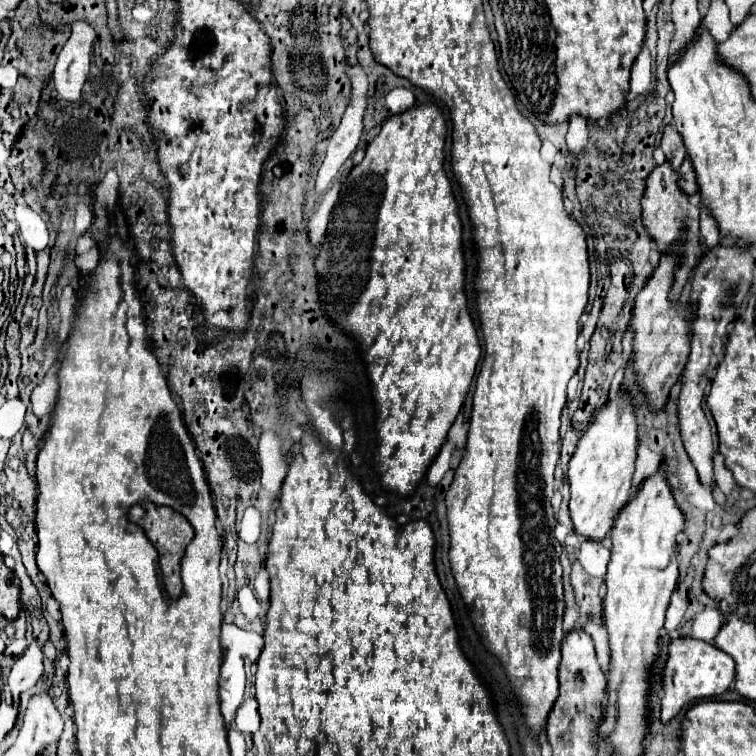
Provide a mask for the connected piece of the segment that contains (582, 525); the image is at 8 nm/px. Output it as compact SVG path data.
M618 392L614 402L604 404L598 412L594 412L592 422L578 442L578 448L568 466L568 482L570 482L570 518L574 524L574 532L602 542L614 526L618 512L628 502L628 490L634 474L636 462L636 418L634 408L626 394Z

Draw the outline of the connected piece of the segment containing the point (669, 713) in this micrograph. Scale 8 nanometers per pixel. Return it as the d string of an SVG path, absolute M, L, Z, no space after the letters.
M678 638L670 644L670 658L664 666L664 696L662 696L662 722L668 722L674 718L680 708L688 702L720 696L728 690L736 676L736 664L734 660L716 648L714 644L696 640L696 638Z

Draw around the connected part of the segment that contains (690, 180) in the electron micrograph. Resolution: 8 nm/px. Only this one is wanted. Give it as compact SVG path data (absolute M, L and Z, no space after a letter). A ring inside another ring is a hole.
M686 158L678 170L678 186L684 190L684 194L692 196L694 192L698 192L698 184L696 184L696 176L692 172L692 164Z

